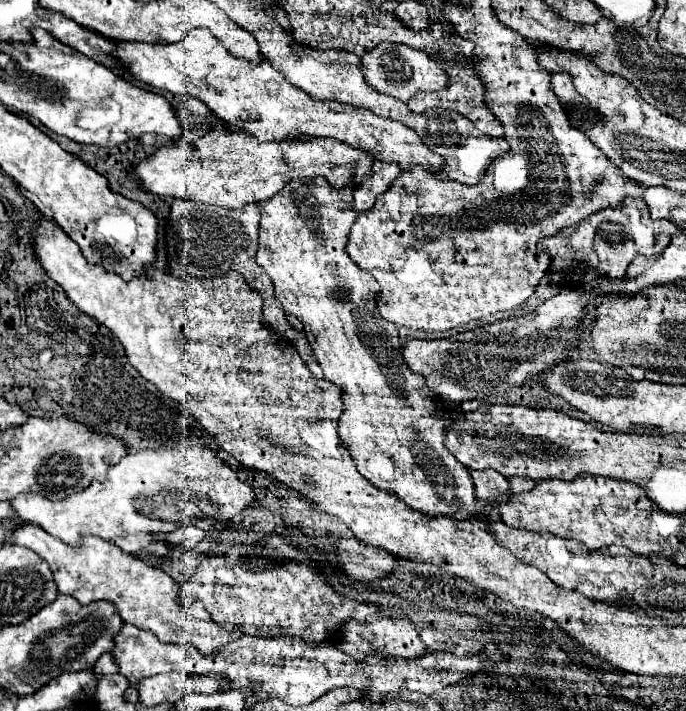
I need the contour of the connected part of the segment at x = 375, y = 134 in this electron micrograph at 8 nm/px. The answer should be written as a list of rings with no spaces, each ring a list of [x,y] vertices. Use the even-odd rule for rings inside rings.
[[[193,29],[179,43],[117,41],[115,59],[119,59],[127,73],[141,83],[173,95],[203,99],[215,115],[245,129],[261,143],[289,141],[303,133],[309,137],[333,137],[379,161],[397,163],[403,171],[419,165],[425,171],[439,175],[445,167],[445,159],[431,151],[407,125],[337,101],[317,101],[309,93],[303,93],[303,89],[295,89],[295,85],[273,69],[267,59],[253,65],[233,57],[207,29]]]

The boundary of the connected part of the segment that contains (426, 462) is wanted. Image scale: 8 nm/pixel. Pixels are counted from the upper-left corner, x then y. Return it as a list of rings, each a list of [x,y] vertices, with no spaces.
[[[315,177],[311,181],[291,181],[287,183],[275,197],[267,199],[265,203],[259,203],[259,209],[261,209],[261,221],[259,221],[259,251],[255,255],[255,261],[265,269],[265,273],[271,277],[273,285],[275,285],[275,297],[281,301],[283,309],[291,315],[295,315],[301,323],[303,323],[303,331],[307,335],[307,341],[313,349],[313,355],[317,357],[325,377],[329,381],[333,381],[335,385],[339,385],[343,389],[343,405],[345,405],[345,411],[339,419],[339,437],[343,441],[343,445],[347,447],[347,451],[351,453],[359,473],[369,479],[373,485],[377,485],[379,489],[383,491],[389,491],[389,493],[395,493],[395,497],[399,497],[407,507],[411,509],[419,509],[421,513],[427,513],[429,517],[439,517],[439,515],[447,515],[447,517],[457,517],[457,521],[471,521],[471,517],[475,517],[475,513],[479,511],[479,505],[475,501],[475,485],[473,485],[473,479],[471,479],[471,473],[467,467],[459,465],[459,461],[447,451],[445,447],[445,429],[443,429],[443,417],[439,417],[439,409],[441,409],[441,403],[437,401],[437,397],[431,393],[431,389],[427,389],[425,385],[425,379],[419,375],[419,373],[413,373],[405,361],[403,361],[403,355],[401,355],[401,343],[399,343],[399,329],[395,325],[391,325],[389,321],[385,321],[381,315],[379,315],[379,309],[377,309],[377,301],[375,297],[379,295],[379,285],[377,281],[361,271],[353,261],[351,257],[347,255],[345,251],[345,243],[347,243],[347,237],[349,237],[349,229],[355,221],[355,211],[353,211],[353,189],[333,189],[325,179],[321,177]]]

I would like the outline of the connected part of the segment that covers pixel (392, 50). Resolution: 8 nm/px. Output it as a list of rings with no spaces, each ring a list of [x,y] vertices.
[[[381,43],[361,59],[363,65],[363,77],[367,85],[371,85],[377,93],[395,97],[399,101],[409,101],[419,91],[439,91],[447,87],[447,73],[443,73],[441,65],[435,63],[427,53],[417,51],[407,45],[397,45],[397,43]]]

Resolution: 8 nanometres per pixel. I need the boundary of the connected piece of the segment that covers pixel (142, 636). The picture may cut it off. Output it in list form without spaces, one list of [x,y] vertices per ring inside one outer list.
[[[123,623],[119,635],[115,637],[115,647],[113,647],[113,661],[119,667],[119,673],[127,677],[129,687],[137,689],[139,681],[145,677],[153,677],[159,673],[183,673],[191,665],[191,651],[185,645],[179,643],[161,643],[155,639],[151,633],[137,629],[135,625]]]

